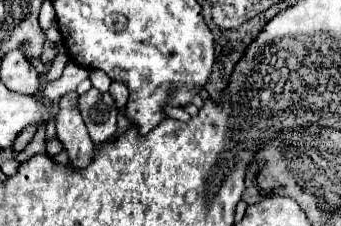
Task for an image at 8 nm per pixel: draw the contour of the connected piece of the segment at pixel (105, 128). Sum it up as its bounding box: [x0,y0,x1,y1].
[79,88,119,144]

